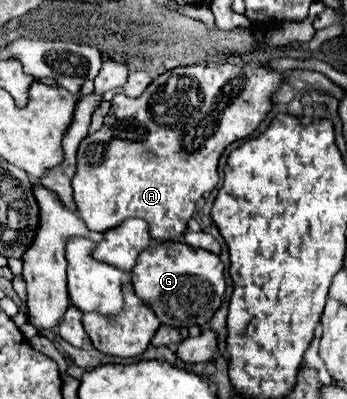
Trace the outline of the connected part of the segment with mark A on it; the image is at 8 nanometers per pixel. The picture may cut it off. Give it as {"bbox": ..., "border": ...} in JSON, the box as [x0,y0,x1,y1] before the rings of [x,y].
{"bbox":[73,62,283,240],"border":[[[201,62],[179,66],[157,76],[139,98],[115,94],[105,124],[95,134],[89,134],[79,144],[77,152],[73,198],[87,228],[95,230],[95,224],[121,224],[127,218],[143,218],[155,240],[175,240],[183,236],[189,218],[195,214],[195,202],[209,194],[219,182],[219,156],[231,142],[247,138],[259,126],[271,110],[273,92],[281,84],[283,74],[261,64],[239,68],[221,62]]]}

